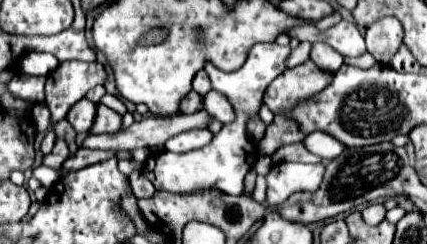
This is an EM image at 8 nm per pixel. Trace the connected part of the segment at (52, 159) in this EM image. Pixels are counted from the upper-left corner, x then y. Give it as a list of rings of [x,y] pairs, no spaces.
[[[57,138],[53,152],[47,154],[47,156],[43,156],[43,164],[45,164],[45,166],[51,166],[51,168],[55,168],[55,170],[59,170],[61,164],[67,160],[67,156],[69,156],[69,148],[67,148],[65,140]]]

